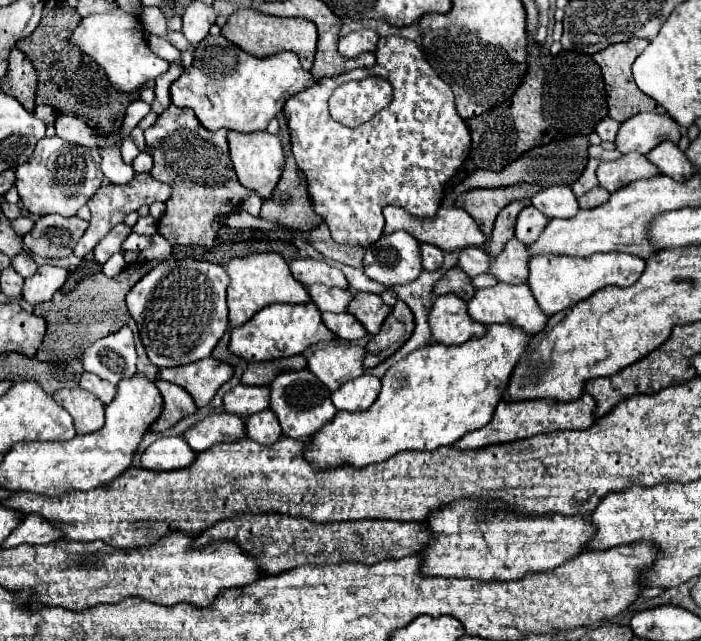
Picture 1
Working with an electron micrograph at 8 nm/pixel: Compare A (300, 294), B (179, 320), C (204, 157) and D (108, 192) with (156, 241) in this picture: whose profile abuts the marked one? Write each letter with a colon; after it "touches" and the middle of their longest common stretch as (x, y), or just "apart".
A: apart
B: touches (164, 260)
C: touches (165, 238)
D: apart

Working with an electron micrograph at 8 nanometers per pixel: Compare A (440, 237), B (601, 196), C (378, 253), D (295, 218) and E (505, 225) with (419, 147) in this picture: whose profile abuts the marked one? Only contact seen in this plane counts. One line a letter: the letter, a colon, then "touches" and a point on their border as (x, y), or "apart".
A: touches (407, 212)
B: apart
C: touches (374, 242)
D: touches (300, 168)
E: apart

